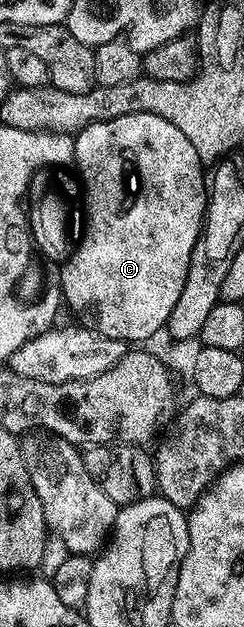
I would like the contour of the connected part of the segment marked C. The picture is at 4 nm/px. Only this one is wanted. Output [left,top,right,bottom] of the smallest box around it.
[59,114,208,344]

